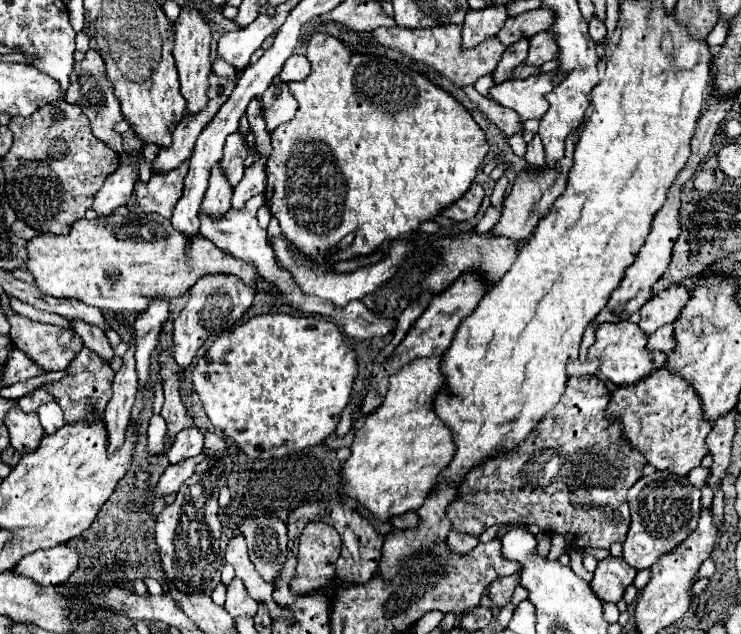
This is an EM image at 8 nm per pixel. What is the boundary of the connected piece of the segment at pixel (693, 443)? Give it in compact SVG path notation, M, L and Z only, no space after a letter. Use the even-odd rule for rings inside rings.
M669 364L653 370L653 376L647 376L641 384L619 386L611 396L607 418L621 422L625 442L631 444L633 450L641 450L647 464L659 472L687 476L709 452L705 438L713 424L703 418L701 400L695 388L671 372Z

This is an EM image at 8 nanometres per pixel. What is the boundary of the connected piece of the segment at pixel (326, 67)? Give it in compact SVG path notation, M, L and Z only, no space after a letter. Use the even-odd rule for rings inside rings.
M315 32L307 40L307 58L311 62L311 74L301 82L289 82L289 90L295 96L295 100L299 102L297 116L289 124L283 124L281 128L277 128L271 136L273 152L267 160L267 190L265 190L265 200L267 200L271 214L279 220L279 226L281 226L285 238L295 248L299 248L311 260L317 260L321 266L325 264L325 260L329 260L329 264L331 264L331 262L339 262L339 260L349 260L353 256L371 254L383 242L401 238L403 234L413 232L419 226L419 222L435 218L445 206L453 204L457 198L461 198L469 190L469 186L477 174L477 168L489 150L489 144L485 140L485 132L471 118L469 110L463 104L459 104L449 92L445 92L443 88L433 84L421 72L415 72L413 68L405 66L403 62L393 62L385 56L369 56L369 54L353 52L341 40L337 40L335 36L331 36L327 32ZM349 232L355 232L355 240L347 248L349 252L337 252L333 256L327 256L327 252L331 248L335 248L335 244L339 244L341 238L347 236Z

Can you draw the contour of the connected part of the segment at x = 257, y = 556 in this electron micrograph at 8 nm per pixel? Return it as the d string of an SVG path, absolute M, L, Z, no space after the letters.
M261 516L245 518L245 524L239 526L245 536L249 558L257 572L271 582L285 564L287 554L287 526L283 520L269 520Z

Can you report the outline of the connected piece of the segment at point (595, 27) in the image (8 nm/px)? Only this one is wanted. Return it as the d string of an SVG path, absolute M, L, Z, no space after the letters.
M593 16L593 20L589 20L589 34L595 40L595 44L603 44L607 30L605 30L605 24L595 16Z

